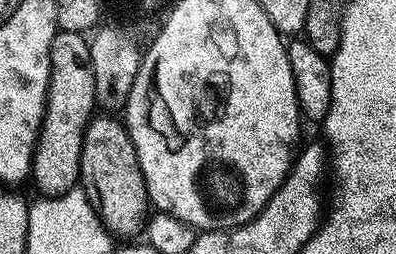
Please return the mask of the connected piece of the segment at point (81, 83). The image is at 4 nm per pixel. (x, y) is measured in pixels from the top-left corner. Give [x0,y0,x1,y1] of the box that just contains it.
[32,31,98,197]

